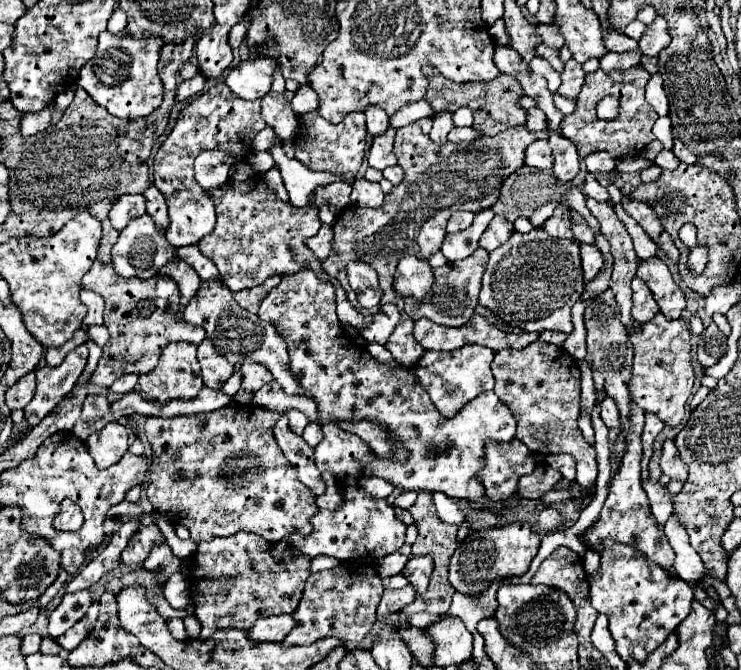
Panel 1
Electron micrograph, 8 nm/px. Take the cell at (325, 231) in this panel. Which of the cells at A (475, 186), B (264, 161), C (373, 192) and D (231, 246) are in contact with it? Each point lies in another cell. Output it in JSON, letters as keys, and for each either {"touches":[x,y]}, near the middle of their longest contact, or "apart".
{"A":{"touches":[332,243]},"B":"apart","C":"apart","D":{"touches":[310,248]}}

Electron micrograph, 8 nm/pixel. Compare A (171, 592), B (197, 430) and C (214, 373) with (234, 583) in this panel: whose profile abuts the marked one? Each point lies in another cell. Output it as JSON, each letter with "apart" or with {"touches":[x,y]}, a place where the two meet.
{"A":{"touches":[189,583]},"B":{"touches":[235,533]},"C":"apart"}

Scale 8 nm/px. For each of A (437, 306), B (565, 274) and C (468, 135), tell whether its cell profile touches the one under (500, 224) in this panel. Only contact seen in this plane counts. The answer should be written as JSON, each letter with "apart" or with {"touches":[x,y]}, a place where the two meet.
{"A":{"touches":[485,249]},"B":{"touches":[503,243]},"C":"apart"}

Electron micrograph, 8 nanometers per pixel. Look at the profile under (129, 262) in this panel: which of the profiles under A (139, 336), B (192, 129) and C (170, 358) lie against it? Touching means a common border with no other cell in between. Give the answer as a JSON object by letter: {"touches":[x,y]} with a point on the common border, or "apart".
{"A":{"touches":[129,277]},"B":{"touches":[168,240]},"C":"apart"}

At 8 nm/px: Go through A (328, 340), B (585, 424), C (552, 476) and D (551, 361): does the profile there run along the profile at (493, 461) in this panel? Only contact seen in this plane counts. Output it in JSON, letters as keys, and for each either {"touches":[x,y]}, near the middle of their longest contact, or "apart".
{"A":{"touches":[484,461]},"B":"apart","C":{"touches":[522,476]},"D":{"touches":[525,445]}}

